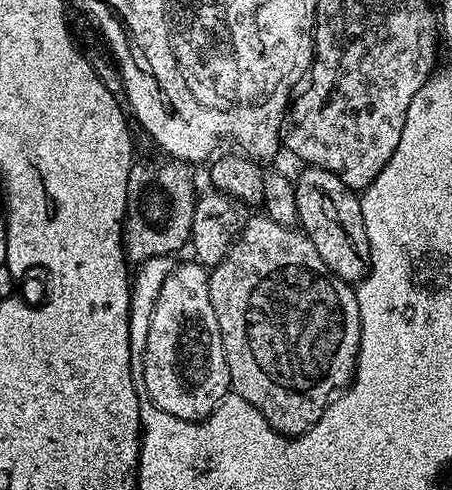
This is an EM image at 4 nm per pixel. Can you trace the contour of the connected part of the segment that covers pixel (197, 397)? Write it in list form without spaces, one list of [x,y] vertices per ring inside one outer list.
[[[197,262],[179,263],[172,274],[164,278],[164,286],[160,286],[160,298],[156,298],[156,310],[152,310],[148,342],[140,358],[144,366],[144,388],[148,390],[152,402],[160,410],[181,420],[205,420],[231,391],[220,326],[216,322],[216,310],[212,310],[212,298],[208,294],[209,281],[207,269]]]

